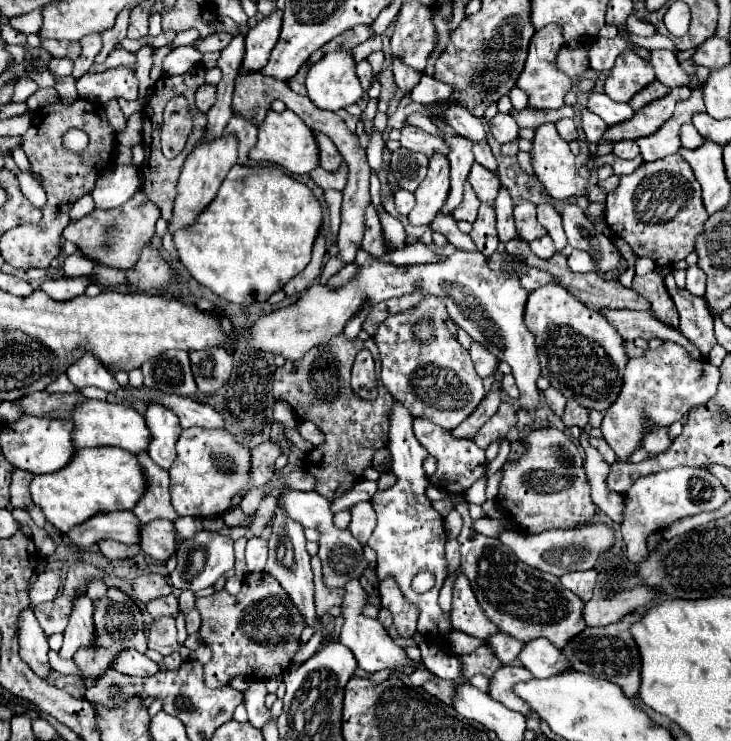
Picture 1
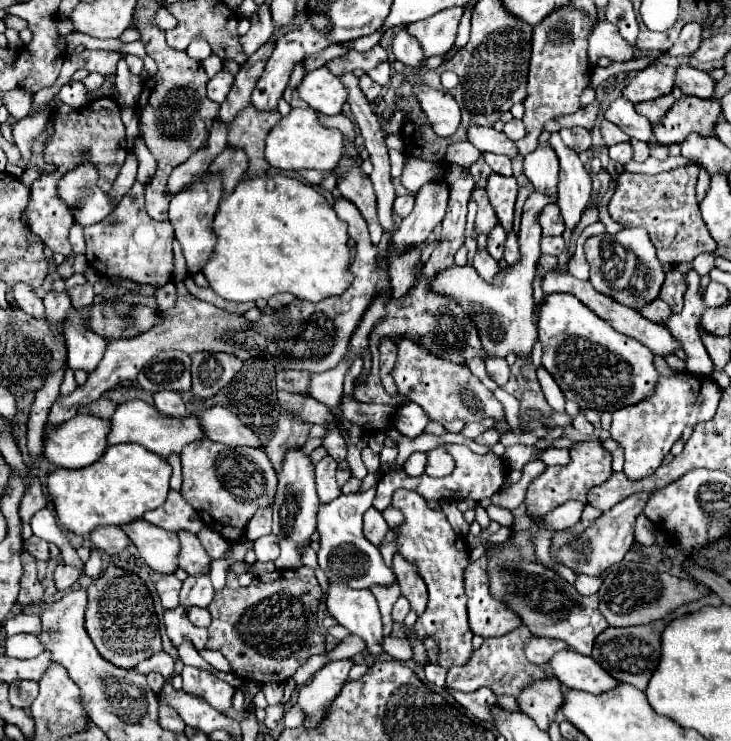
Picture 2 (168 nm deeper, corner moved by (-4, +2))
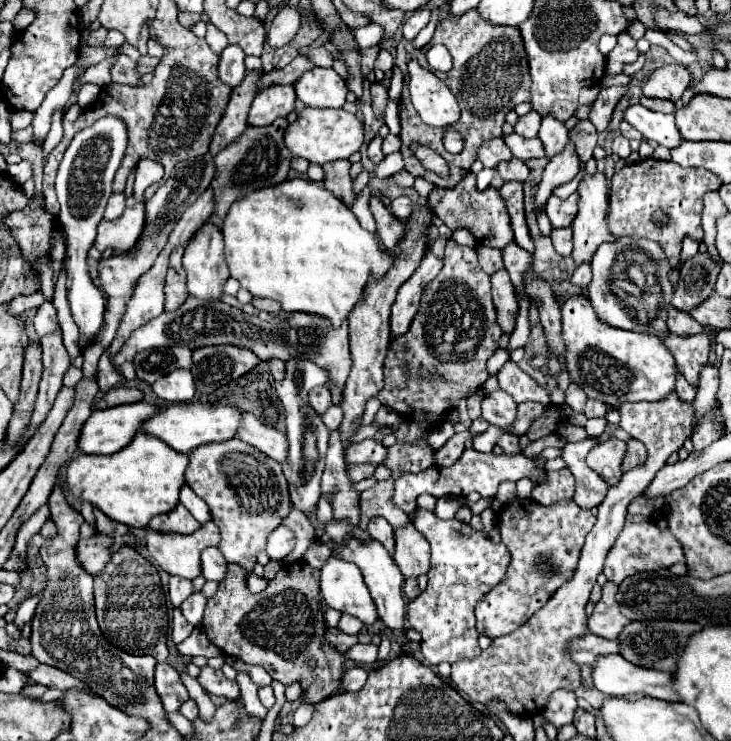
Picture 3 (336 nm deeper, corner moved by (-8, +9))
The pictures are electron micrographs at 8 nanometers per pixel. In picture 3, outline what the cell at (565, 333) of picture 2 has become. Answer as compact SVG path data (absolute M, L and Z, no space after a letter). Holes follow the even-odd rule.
M571 295L561 303L561 339L565 343L563 363L569 379L591 399L619 407L627 401L659 401L675 391L677 365L669 349L661 345L661 339L603 323L585 295Z

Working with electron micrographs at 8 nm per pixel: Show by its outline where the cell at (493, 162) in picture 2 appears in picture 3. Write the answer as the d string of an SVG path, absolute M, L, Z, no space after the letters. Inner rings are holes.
M513 157L509 161L501 161L497 165L497 171L503 181L527 181L527 177L529 177L527 165L517 157Z

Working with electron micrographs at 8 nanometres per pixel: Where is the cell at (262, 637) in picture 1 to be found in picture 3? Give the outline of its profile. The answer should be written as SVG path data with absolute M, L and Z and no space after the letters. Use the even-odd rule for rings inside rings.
M303 561L285 565L261 593L251 593L247 589L245 569L237 563L229 563L227 577L209 599L201 625L209 641L225 655L265 667L265 671L283 685L299 681L305 691L303 699L309 703L319 703L343 691L339 679L345 669L345 659L325 637L327 627L319 595L319 569Z

